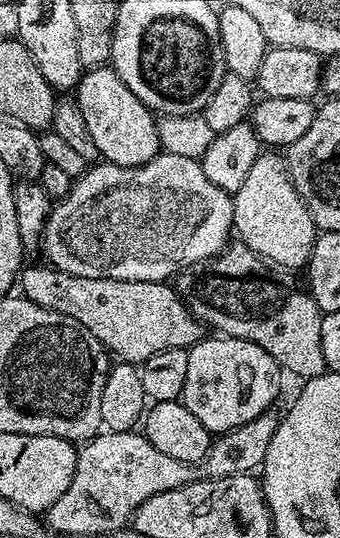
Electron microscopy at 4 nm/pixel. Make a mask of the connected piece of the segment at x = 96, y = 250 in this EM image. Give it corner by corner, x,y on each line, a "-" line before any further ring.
160,153
153,160
149,160
140,166
118,166
112,162
100,161
92,165
84,174
71,183
71,191
63,198
58,199
52,205
51,214
47,217
47,223
43,229
42,253
47,253
46,261
56,270
64,270
73,276
85,276
86,278
104,278
105,280
141,280
142,282
167,282
183,273
198,262
208,262
223,251
228,245
233,234
235,221
233,220
232,195
213,184
208,176
205,176
201,161
186,158
185,156
173,156

